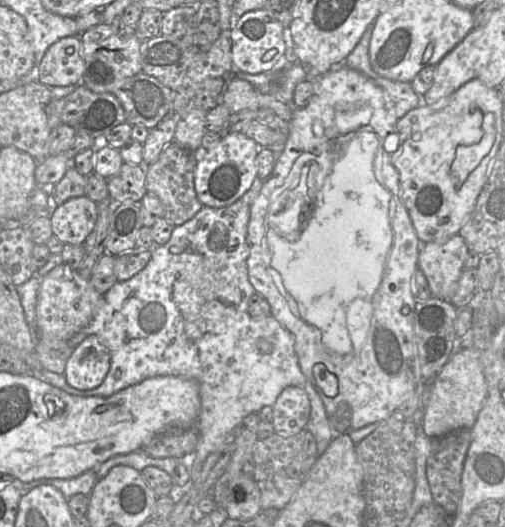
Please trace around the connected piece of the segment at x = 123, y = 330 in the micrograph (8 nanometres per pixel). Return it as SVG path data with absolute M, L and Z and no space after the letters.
M256 178L250 189L246 191L237 201L235 201L230 206L224 208L202 206L202 208L196 213L196 215L192 219L182 225L175 226L173 228L172 235L166 244L154 246L152 248L151 258L144 269L142 269L139 273L126 281L116 282L104 295L101 296L101 299L99 301L99 308L97 309L92 321L86 328L84 328L81 332L77 333L74 337L72 337L72 339L67 343L69 347L63 347L61 350L51 350L45 345L38 343L36 337L36 361L41 365L41 367L49 371L56 372L58 374L63 374L65 372L67 359L71 355L74 347L79 342L81 342L87 335L96 335L100 339L100 341L109 349L110 368L106 375L106 378L99 387L87 392L82 392L81 395L84 396L109 397L130 386L139 384L145 379L158 376L176 375L184 376L195 380L200 388L201 411L199 419L197 421L199 441L195 450L195 459L193 461L191 476L189 478L191 479L191 481L194 481L199 476L207 456L219 450L226 443L226 441L231 437L235 428L246 416L251 413L258 413L265 406L273 407L280 393L283 391L284 388L288 386L302 387L309 397L311 404L311 415L306 428L313 434L316 439L319 456L325 453L332 440L335 439L333 437L330 417L327 414L325 405L319 393L306 379L300 368L298 357L294 348L295 340L293 335L288 330L286 330L272 315L263 319L254 319L248 312L249 298L255 293L255 289L249 282L247 271L247 258L249 255L247 231L251 204L259 195L261 187L262 181L259 178Z

